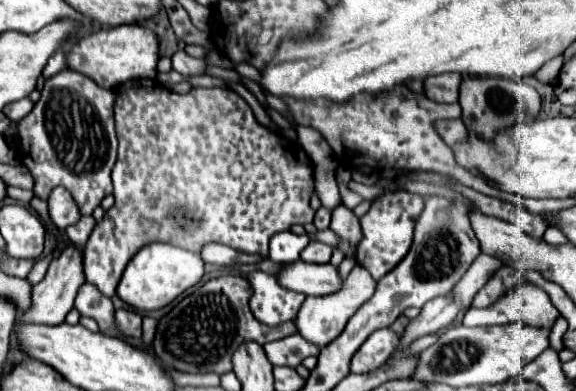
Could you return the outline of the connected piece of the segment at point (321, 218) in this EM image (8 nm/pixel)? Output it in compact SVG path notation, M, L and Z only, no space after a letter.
M320 207L314 215L314 227L316 229L328 229L330 225L330 211L326 207Z

